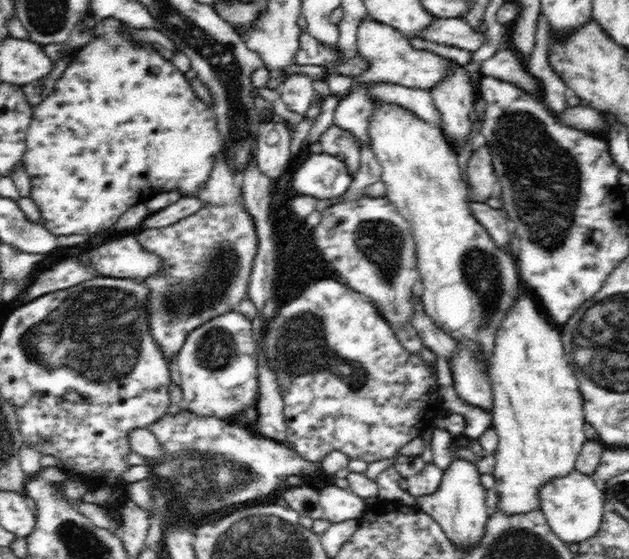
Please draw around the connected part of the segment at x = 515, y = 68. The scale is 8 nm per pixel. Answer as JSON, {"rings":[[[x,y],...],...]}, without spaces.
{"rings":[[[511,48],[496,51],[495,55],[480,65],[482,77],[498,79],[513,83],[529,94],[539,95],[538,82],[528,74],[528,67],[524,66],[522,58]]]}

